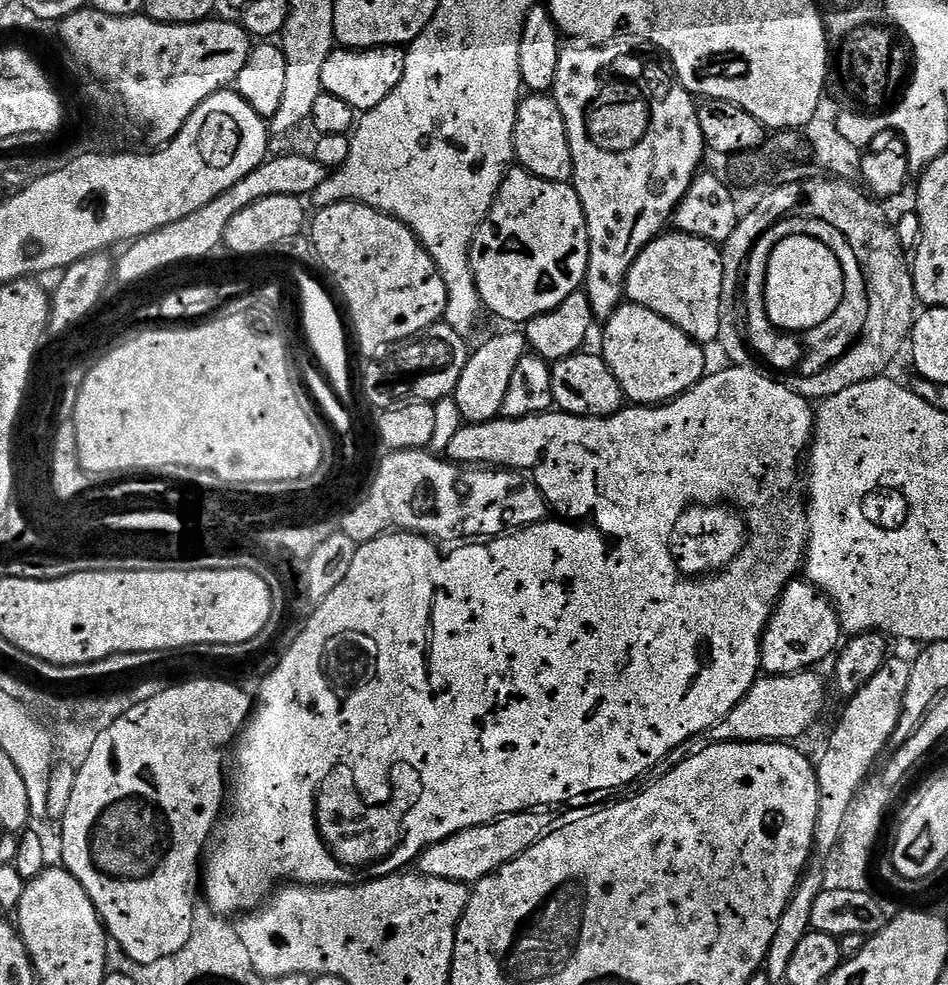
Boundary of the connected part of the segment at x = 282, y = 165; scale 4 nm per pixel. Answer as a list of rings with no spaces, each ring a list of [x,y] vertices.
[[[311,155],[308,156],[276,156],[264,161],[250,174],[246,174],[230,190],[218,194],[214,202],[206,202],[202,210],[190,214],[183,224],[178,225],[174,234],[157,235],[153,239],[146,239],[130,255],[130,262],[126,262],[126,274],[134,274],[143,270],[148,272],[151,268],[157,268],[169,260],[180,259],[181,256],[195,256],[206,252],[223,232],[224,224],[233,221],[242,210],[246,210],[252,203],[260,199],[270,198],[271,195],[290,195],[299,198],[311,197],[318,186],[322,186],[326,169],[321,166]]]

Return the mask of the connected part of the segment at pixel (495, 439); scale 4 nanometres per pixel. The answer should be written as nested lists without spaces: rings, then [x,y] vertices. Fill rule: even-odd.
[[[728,366],[725,369],[725,372],[716,372],[713,376],[711,373],[707,377],[708,389],[705,390],[704,396],[696,396],[695,391],[683,392],[676,399],[659,406],[625,406],[613,416],[598,418],[571,416],[568,412],[549,410],[540,413],[539,416],[524,416],[521,420],[497,418],[488,424],[468,424],[460,427],[458,434],[454,434],[446,453],[447,459],[453,465],[476,464],[472,466],[491,466],[496,470],[525,473],[540,487],[540,492],[554,509],[555,515],[557,512],[564,520],[549,518],[543,524],[524,526],[511,534],[487,542],[468,542],[463,546],[453,547],[456,549],[446,553],[445,556],[435,548],[437,545],[429,537],[407,530],[393,530],[373,540],[363,541],[357,547],[360,549],[353,554],[352,561],[347,561],[346,576],[327,597],[311,609],[311,614],[314,616],[311,620],[313,624],[304,625],[306,639],[300,640],[302,648],[292,648],[292,656],[286,658],[292,660],[294,664],[300,664],[292,680],[292,690],[290,690],[292,704],[286,708],[286,720],[284,720],[286,746],[241,746],[239,743],[235,745],[235,767],[244,771],[244,788],[240,788],[240,808],[236,808],[236,820],[232,820],[232,828],[228,828],[228,840],[211,849],[207,869],[206,904],[216,916],[225,918],[234,915],[235,912],[248,914],[259,909],[269,893],[281,882],[295,882],[300,886],[343,886],[397,875],[401,870],[407,869],[404,867],[408,863],[413,863],[417,859],[412,848],[414,840],[420,840],[420,834],[434,832],[440,824],[460,824],[468,808],[490,808],[490,812],[492,808],[524,808],[526,802],[560,800],[565,794],[590,790],[580,784],[616,784],[620,782],[620,776],[628,776],[628,768],[632,768],[632,776],[636,776],[636,768],[644,768],[644,760],[652,760],[652,752],[664,752],[668,744],[676,744],[676,736],[684,734],[684,728],[698,730],[700,720],[716,720],[716,712],[724,712],[724,704],[728,704],[724,702],[724,696],[740,696],[740,688],[748,688],[750,673],[761,670],[760,637],[764,634],[764,627],[767,626],[768,618],[776,607],[776,599],[780,597],[781,590],[801,571],[802,557],[808,547],[808,513],[806,500],[802,495],[802,453],[810,444],[814,408],[809,401],[789,392],[785,383],[779,384],[778,381],[763,376],[755,367],[740,369]],[[388,824],[404,824],[404,832],[388,832]]]

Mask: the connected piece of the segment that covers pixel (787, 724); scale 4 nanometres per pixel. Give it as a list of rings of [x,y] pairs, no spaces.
[[[817,671],[795,672],[793,676],[770,676],[761,675],[758,687],[748,699],[744,700],[736,711],[732,712],[731,719],[720,725],[712,738],[755,738],[765,735],[795,735],[796,732],[804,731],[812,721],[820,722],[817,715],[823,702],[823,685],[817,680]]]

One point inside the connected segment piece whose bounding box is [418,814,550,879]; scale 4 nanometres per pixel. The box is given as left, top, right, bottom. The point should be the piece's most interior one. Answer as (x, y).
(468, 856)

